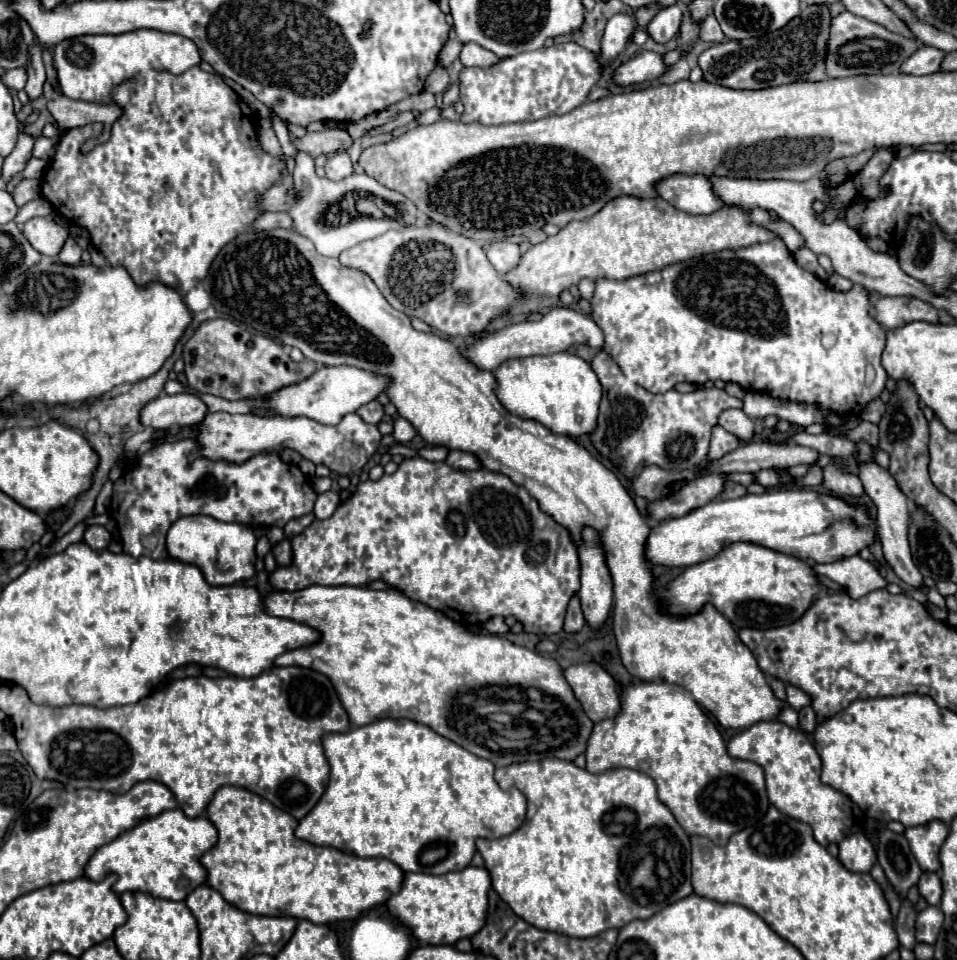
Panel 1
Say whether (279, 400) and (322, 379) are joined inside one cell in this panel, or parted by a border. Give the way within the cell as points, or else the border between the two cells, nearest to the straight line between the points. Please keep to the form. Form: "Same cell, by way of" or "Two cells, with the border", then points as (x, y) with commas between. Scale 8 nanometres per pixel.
Same cell, by way of (302, 394)

